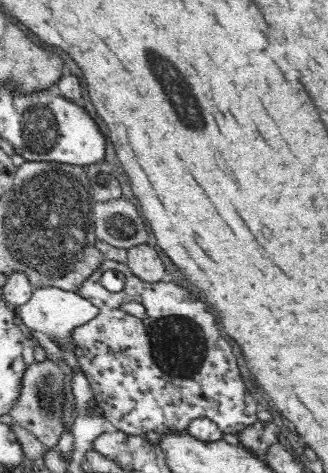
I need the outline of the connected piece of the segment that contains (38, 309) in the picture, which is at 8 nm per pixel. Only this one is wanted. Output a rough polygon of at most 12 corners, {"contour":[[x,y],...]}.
{"contour":[[36,287],[15,312],[37,330],[74,349],[72,330],[101,311],[78,292]]}

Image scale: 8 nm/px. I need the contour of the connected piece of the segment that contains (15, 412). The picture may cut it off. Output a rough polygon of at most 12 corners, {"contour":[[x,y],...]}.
{"contour":[[26,366],[9,415],[44,446],[64,432],[66,369]]}

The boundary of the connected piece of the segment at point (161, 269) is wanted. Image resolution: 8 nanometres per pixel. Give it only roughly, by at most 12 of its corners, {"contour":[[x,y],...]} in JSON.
{"contour":[[145,243],[126,264],[143,282],[166,279],[161,251]]}

